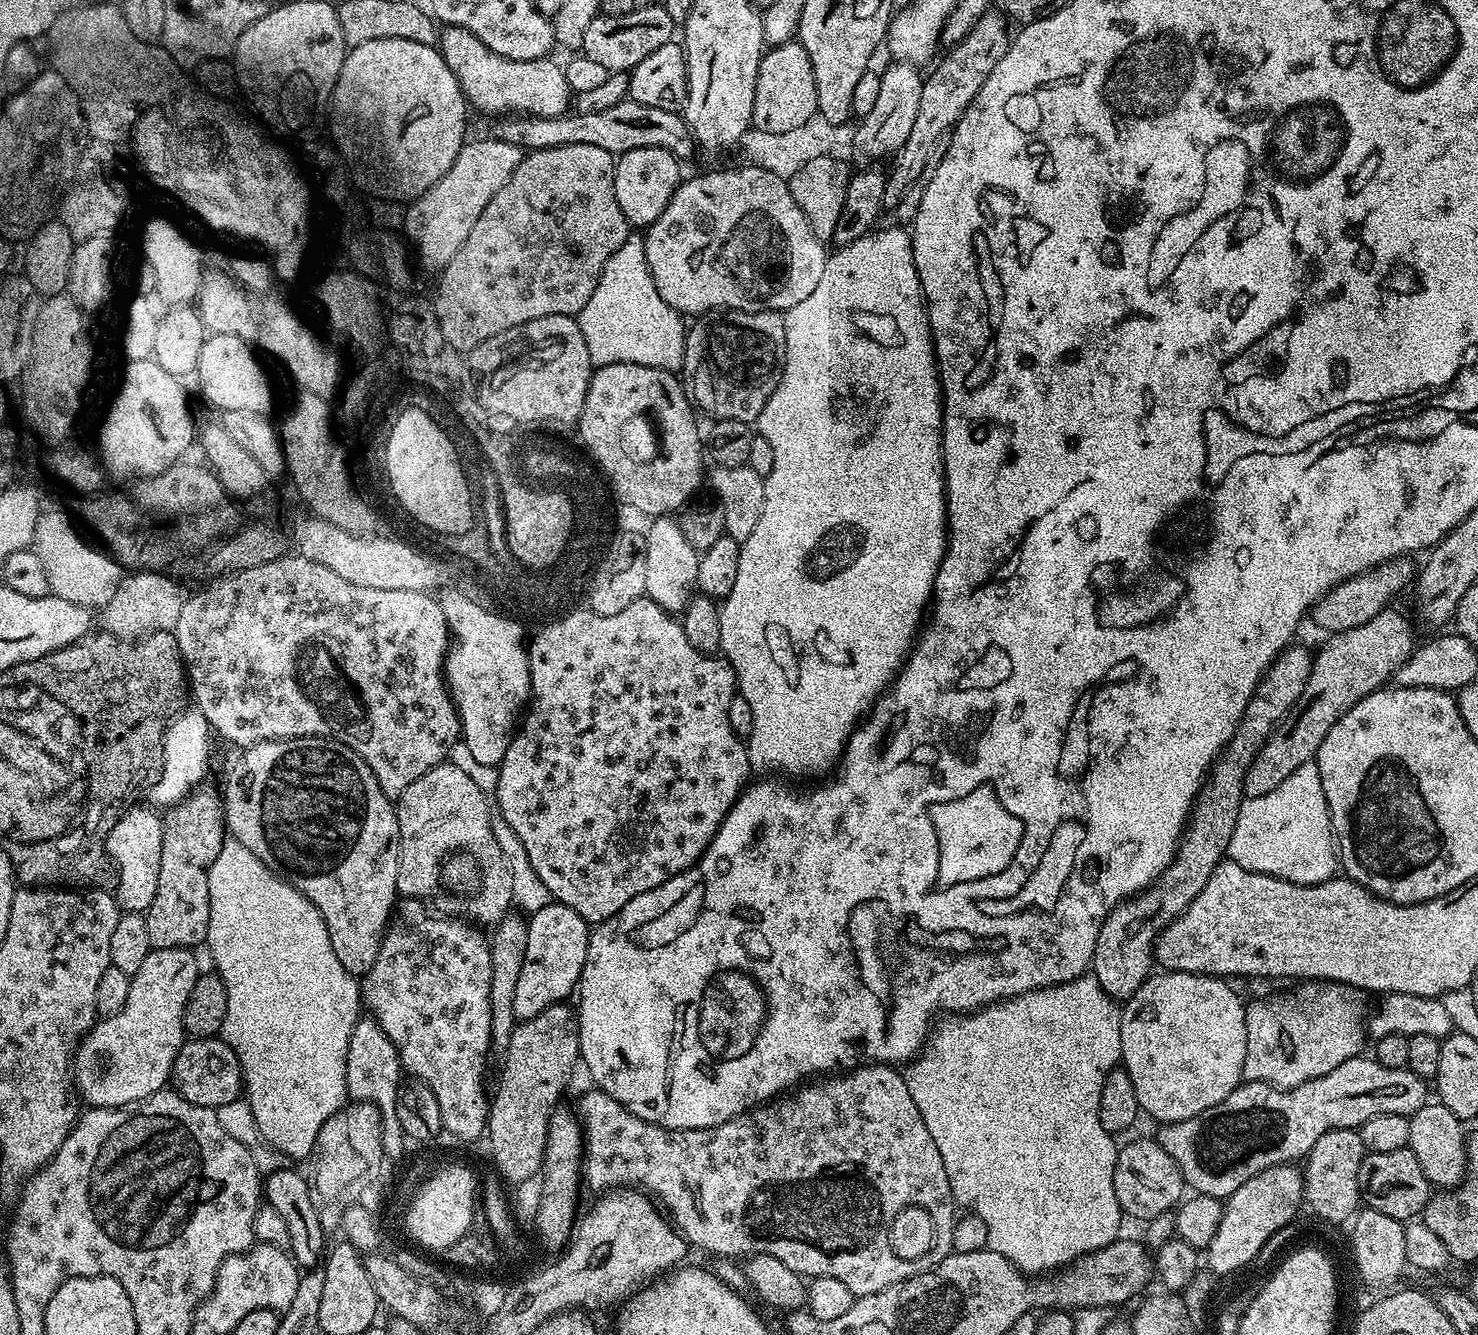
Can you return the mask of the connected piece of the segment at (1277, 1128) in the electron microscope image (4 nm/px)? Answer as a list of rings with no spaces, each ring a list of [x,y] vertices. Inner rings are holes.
[[[1361,1054],[1350,1058],[1342,1062],[1342,1066],[1334,1066],[1334,1070],[1293,1088],[1275,1088],[1253,1080],[1241,1082],[1230,1094],[1226,1094],[1226,1098],[1222,1098],[1222,1102],[1218,1102],[1218,1106],[1182,1122],[1160,1124],[1160,1133],[1155,1133],[1154,1138],[1162,1150],[1174,1158],[1185,1185],[1193,1193],[1223,1201],[1232,1196],[1242,1182],[1250,1182],[1254,1174],[1262,1174],[1262,1170],[1270,1170],[1279,1164],[1303,1161],[1322,1134],[1332,1132],[1335,1128],[1359,1130],[1363,1124],[1370,1122],[1370,1118],[1378,1118],[1378,1114],[1410,1117],[1429,1103],[1429,1081],[1415,1076],[1409,1068],[1382,1066],[1374,1058],[1368,1057],[1367,1060],[1366,1056]]]

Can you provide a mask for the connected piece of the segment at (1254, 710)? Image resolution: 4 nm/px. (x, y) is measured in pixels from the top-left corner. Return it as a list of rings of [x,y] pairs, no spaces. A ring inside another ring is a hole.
[[[1296,647],[1285,648],[1284,651],[1278,653],[1274,663],[1268,665],[1268,671],[1260,679],[1260,685],[1257,686],[1255,694],[1252,695],[1246,706],[1244,716],[1240,719],[1240,725],[1234,730],[1232,741],[1216,757],[1216,763],[1212,765],[1205,779],[1204,787],[1201,788],[1199,796],[1196,797],[1187,825],[1179,844],[1176,846],[1176,856],[1170,862],[1168,869],[1149,888],[1133,896],[1131,900],[1124,900],[1116,905],[1108,913],[1104,925],[1098,930],[1098,942],[1094,946],[1090,972],[1091,975],[1098,978],[1102,990],[1106,990],[1106,994],[1113,1000],[1123,1002],[1130,999],[1148,979],[1154,968],[1154,949],[1160,932],[1166,926],[1170,926],[1170,922],[1179,918],[1190,906],[1190,902],[1194,902],[1194,898],[1202,892],[1202,886],[1206,886],[1206,882],[1210,882],[1210,874],[1214,874],[1216,867],[1227,857],[1230,837],[1236,833],[1234,822],[1238,822],[1238,810],[1246,799],[1244,794],[1246,774],[1250,770],[1254,758],[1270,738],[1270,734],[1284,721],[1284,717],[1295,708],[1298,698],[1302,698],[1302,694],[1306,690],[1306,678],[1310,678],[1314,659],[1313,653],[1307,652],[1304,648]]]

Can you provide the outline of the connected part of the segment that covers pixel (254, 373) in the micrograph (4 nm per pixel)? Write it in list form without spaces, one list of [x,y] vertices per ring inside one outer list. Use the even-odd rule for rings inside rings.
[[[211,333],[205,337],[205,340],[202,344],[201,351],[198,354],[198,363],[194,370],[194,380],[198,382],[198,388],[201,394],[204,396],[205,400],[210,402],[212,405],[218,407],[219,411],[248,411],[252,413],[256,413],[258,415],[266,416],[272,408],[272,380],[270,377],[267,376],[263,366],[260,364],[260,359],[255,352],[255,349],[249,347],[248,344],[242,342],[240,338],[235,337],[232,334],[218,334],[218,333]]]

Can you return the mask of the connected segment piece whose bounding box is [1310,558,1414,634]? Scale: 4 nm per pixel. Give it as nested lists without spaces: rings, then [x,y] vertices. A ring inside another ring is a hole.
[[[1408,558],[1387,560],[1386,563],[1371,568],[1357,576],[1351,576],[1337,586],[1331,588],[1318,603],[1312,607],[1310,620],[1313,620],[1320,628],[1325,628],[1325,633],[1344,632],[1354,626],[1362,626],[1362,622],[1370,622],[1374,614],[1378,614],[1383,608],[1389,607],[1392,600],[1407,584],[1411,585],[1414,580],[1413,561]]]

